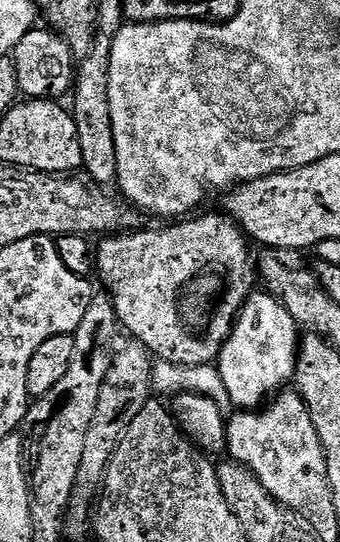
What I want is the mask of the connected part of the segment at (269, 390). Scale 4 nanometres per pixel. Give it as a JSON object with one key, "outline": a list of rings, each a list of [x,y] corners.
{"outline":[[[253,293],[248,297],[247,303],[239,311],[239,318],[231,330],[229,341],[221,349],[217,360],[221,378],[232,398],[233,408],[258,408],[263,398],[266,400],[282,392],[296,378],[300,338],[301,328],[293,321],[285,305],[266,293]]]}

